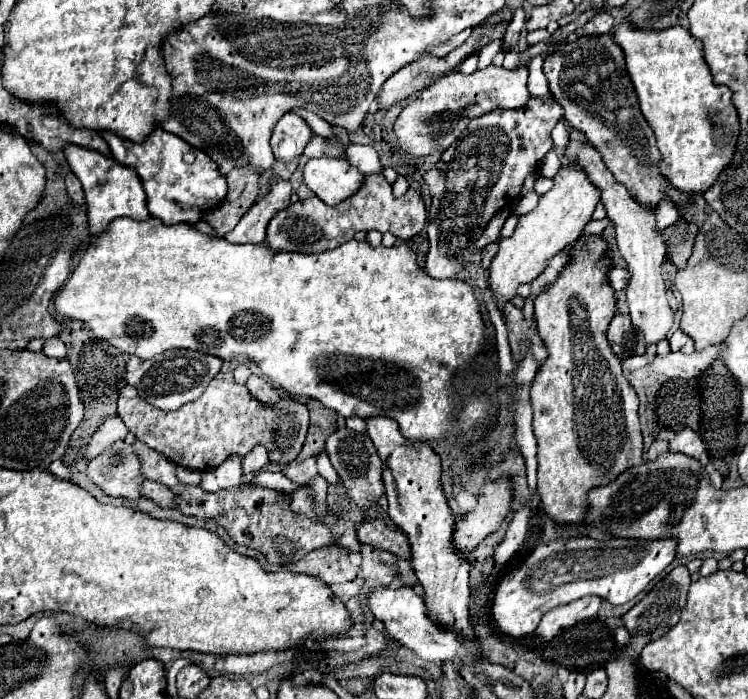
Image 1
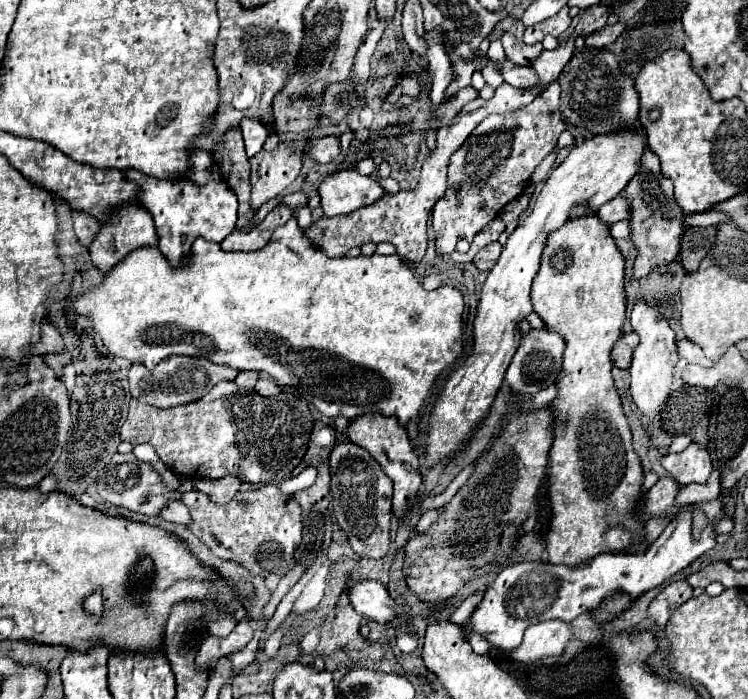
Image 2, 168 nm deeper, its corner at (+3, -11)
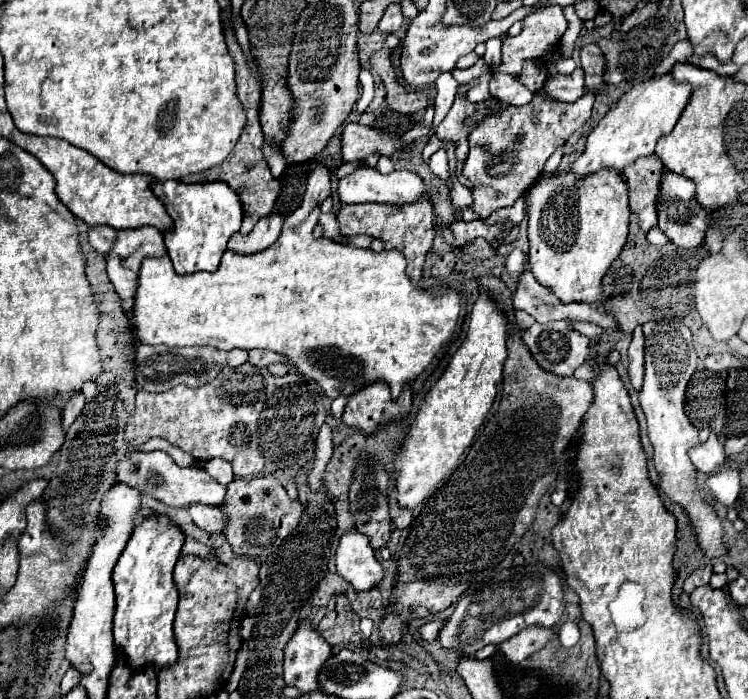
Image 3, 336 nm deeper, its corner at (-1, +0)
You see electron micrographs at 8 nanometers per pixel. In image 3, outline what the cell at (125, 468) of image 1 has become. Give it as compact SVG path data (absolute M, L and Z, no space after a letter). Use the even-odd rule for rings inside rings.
M135 452L129 454L117 468L117 482L125 484L139 484L143 494L153 496L169 506L187 506L187 504L213 504L221 506L227 496L227 486L213 480L201 468L181 468L177 466L169 454L165 452Z

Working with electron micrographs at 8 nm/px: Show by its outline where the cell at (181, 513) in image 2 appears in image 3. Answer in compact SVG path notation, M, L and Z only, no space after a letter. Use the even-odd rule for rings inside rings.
M191 504L189 514L193 522L207 532L221 532L229 524L229 514L221 506L209 504Z

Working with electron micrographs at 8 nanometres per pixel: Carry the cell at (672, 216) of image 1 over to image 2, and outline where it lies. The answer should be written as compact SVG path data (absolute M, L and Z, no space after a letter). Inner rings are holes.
M703 211L703 213L693 213L693 215L685 215L683 225L691 227L691 225L715 225L721 221L729 221L723 213L719 211Z

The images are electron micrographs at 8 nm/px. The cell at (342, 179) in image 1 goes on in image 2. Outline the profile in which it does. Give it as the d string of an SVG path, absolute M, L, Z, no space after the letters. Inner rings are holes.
M353 169L323 175L319 181L321 209L327 217L345 215L359 207L375 203L379 195L383 195L381 185L373 177L361 175Z

